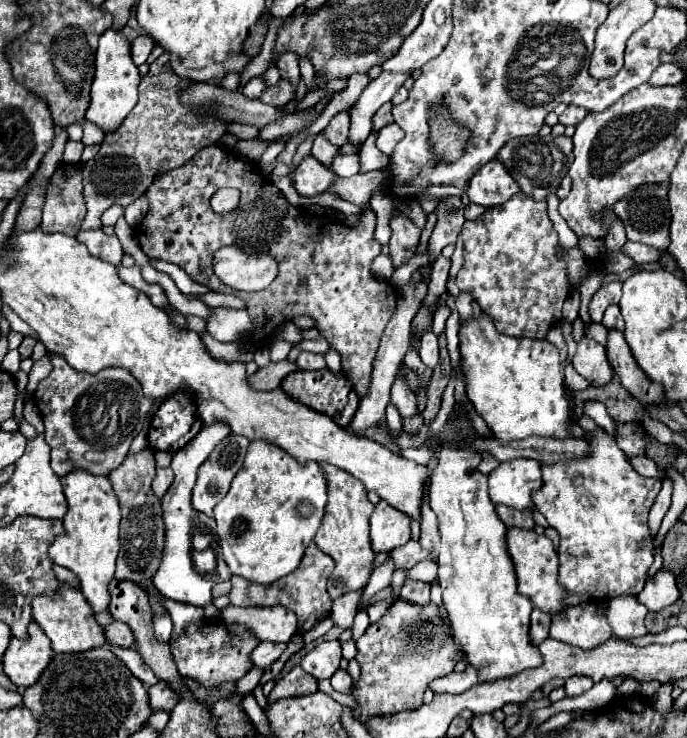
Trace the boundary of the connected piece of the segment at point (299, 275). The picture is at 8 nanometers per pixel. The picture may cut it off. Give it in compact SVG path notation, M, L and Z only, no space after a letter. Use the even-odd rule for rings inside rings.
M209 145L201 149L189 163L185 163L185 167L177 167L173 171L167 171L165 175L157 175L157 179L149 185L149 191L145 191L145 197L149 201L149 211L141 221L141 225L135 229L135 237L139 247L149 259L175 263L193 281L203 283L213 291L233 293L241 297L247 305L249 315L255 319L253 337L257 343L271 337L279 329L279 325L293 321L297 315L313 317L317 321L317 329L321 337L329 341L329 347L341 353L341 367L347 373L347 377L353 381L357 395L363 397L367 393L371 381L371 369L373 369L371 363L375 359L385 323L391 319L397 301L395 287L389 285L385 279L377 279L371 275L371 261L381 253L381 245L373 235L375 213L371 209L365 209L359 217L359 223L353 227L343 225L329 217L309 215L307 211L289 205L285 195L273 183L261 177L259 169L253 163L245 163L237 159L233 151L221 145ZM221 187L235 187L241 191L239 207L227 215L215 215L209 203L211 195ZM223 245L239 245L243 249L245 245L265 245L265 251L279 261L277 279L267 289L257 293L245 293L245 291L235 291L231 287L225 287L215 277L211 265L199 265L199 259L213 259L213 253Z

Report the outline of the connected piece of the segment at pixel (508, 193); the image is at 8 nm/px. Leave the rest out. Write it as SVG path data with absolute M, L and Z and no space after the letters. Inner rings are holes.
M495 159L489 161L487 165L483 165L473 175L473 179L469 181L469 187L467 187L467 195L469 195L471 203L483 205L483 207L501 205L517 193L519 193L519 185L509 175L505 165Z

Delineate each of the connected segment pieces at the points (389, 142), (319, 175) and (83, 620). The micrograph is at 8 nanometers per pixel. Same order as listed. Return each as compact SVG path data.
M389 123L387 127L383 127L383 129L377 133L375 145L377 145L379 151L383 151L385 155L391 155L393 149L395 149L395 145L401 141L401 137L403 137L401 129L399 129L395 123Z
M309 155L297 167L297 171L293 175L293 183L301 197L315 197L319 193L325 193L335 177L337 175L333 173L331 167L321 165L315 157Z
M65 583L61 585L59 593L53 595L53 599L51 597L33 599L33 617L43 629L43 633L51 639L55 653L83 653L105 645L103 629L95 621L95 615L89 609L89 603L83 599L83 593Z

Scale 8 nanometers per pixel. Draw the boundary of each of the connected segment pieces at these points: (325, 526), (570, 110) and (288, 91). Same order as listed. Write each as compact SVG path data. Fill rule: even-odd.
M319 463L319 465L327 479L329 501L325 507L325 517L321 521L321 527L315 535L315 545L335 561L335 571L327 583L327 589L331 599L337 599L349 591L357 591L365 587L371 577L375 553L371 551L371 541L369 541L369 517L373 513L373 503L367 499L365 485L359 479L353 479L353 475L333 465L327 463Z
M569 105L561 115L559 115L559 123L563 125L577 125L585 119L587 111L583 107L575 107L575 105Z
M281 79L277 85L267 87L267 89L261 93L259 99L261 99L263 103L267 103L267 105L277 105L277 107L281 107L281 105L289 103L293 97L295 97L293 85L291 85L289 81L283 81L283 79Z

